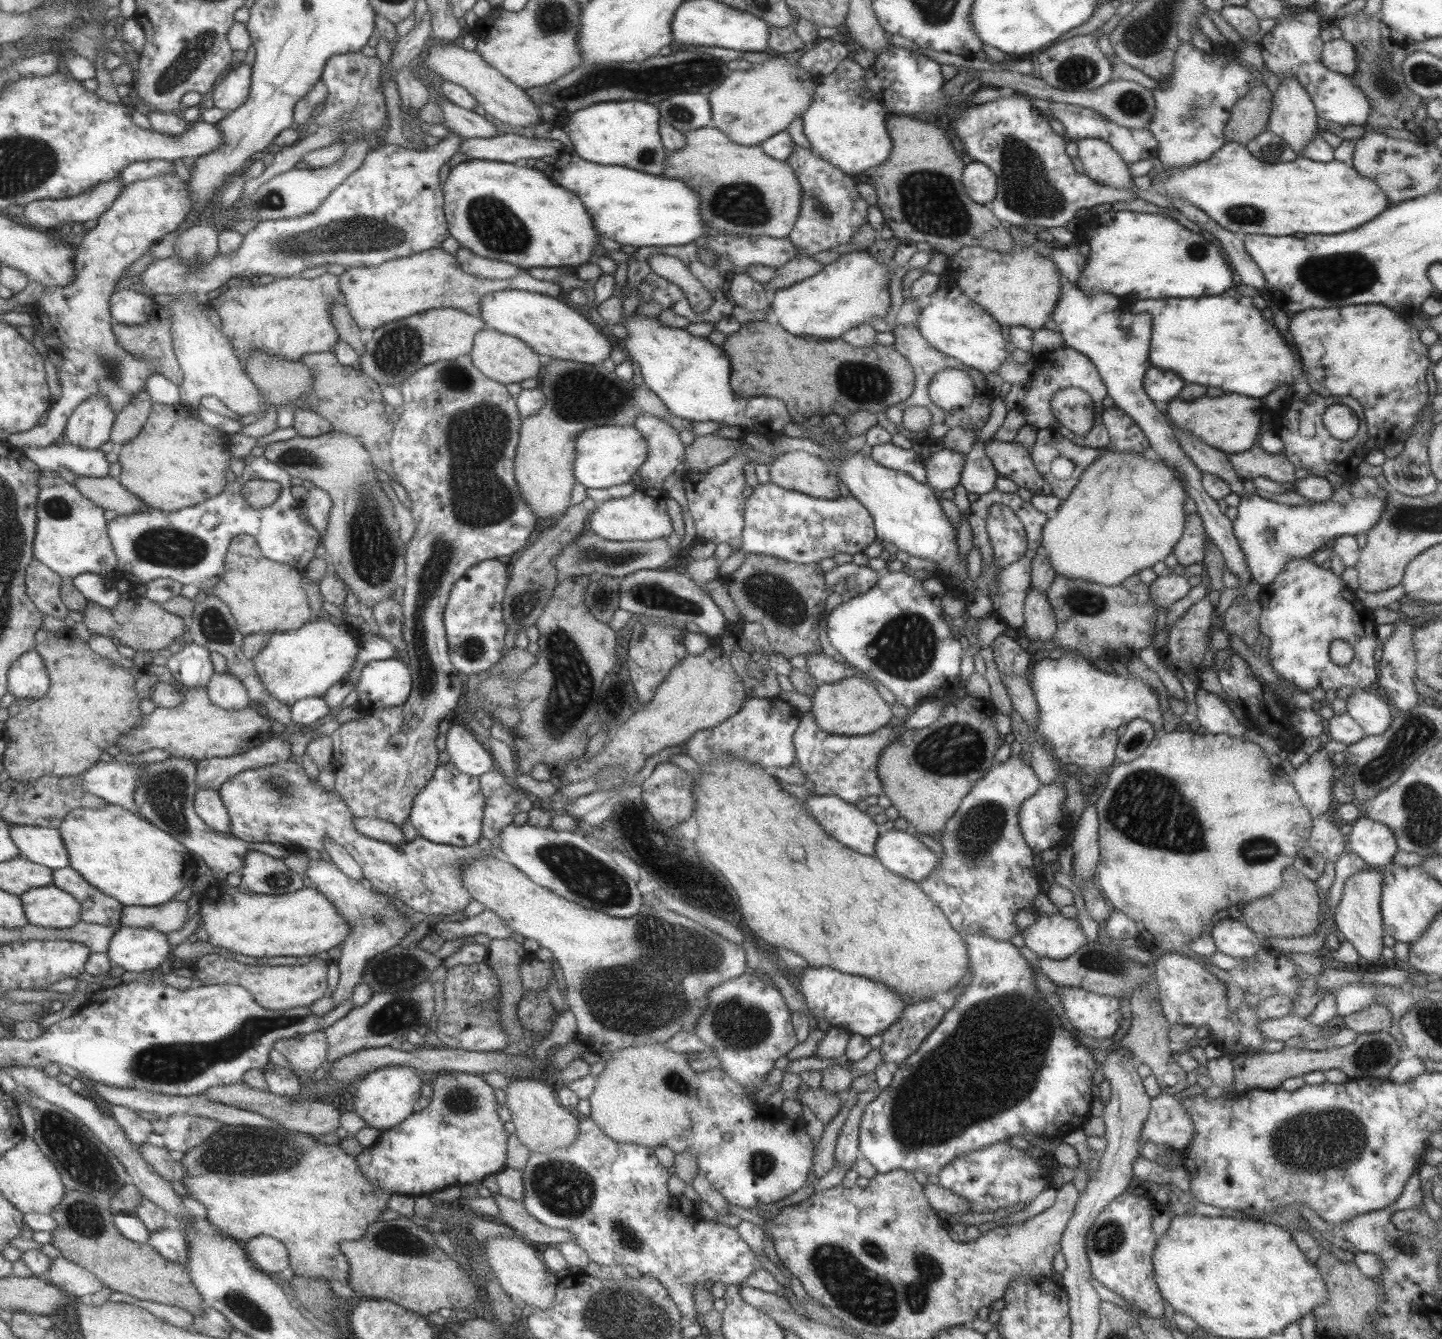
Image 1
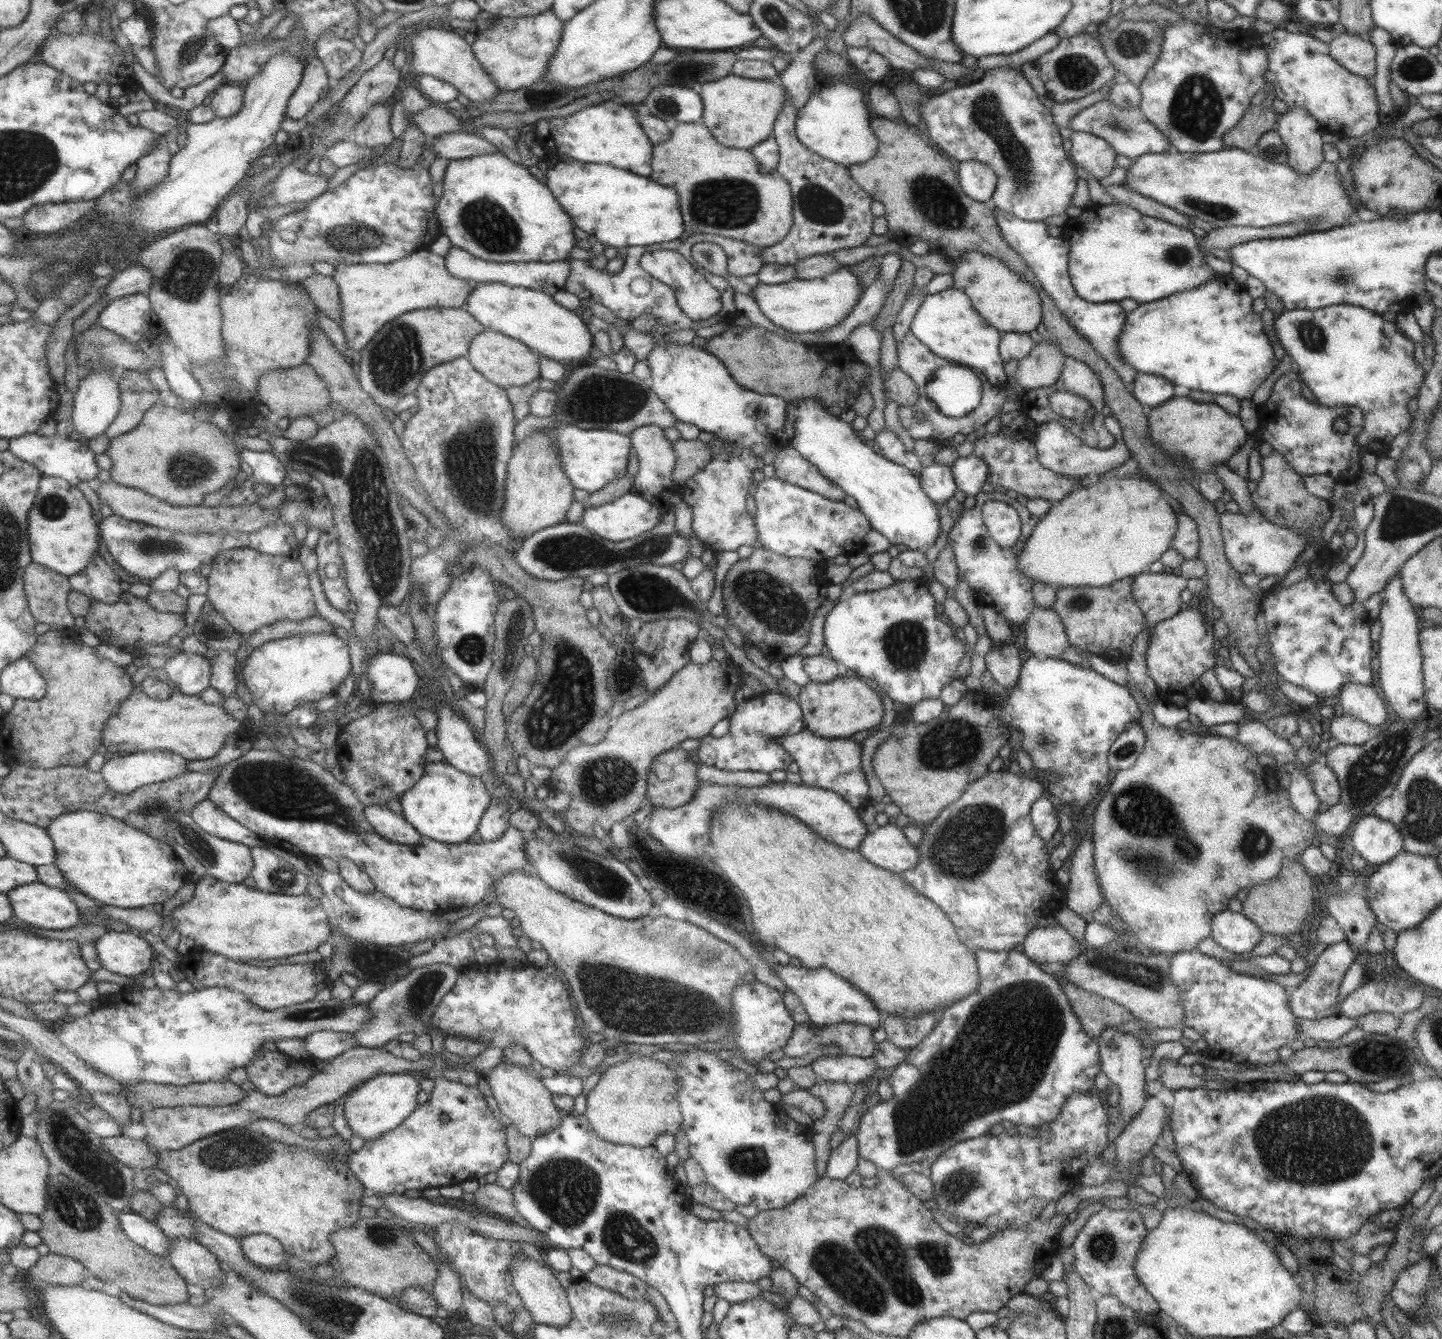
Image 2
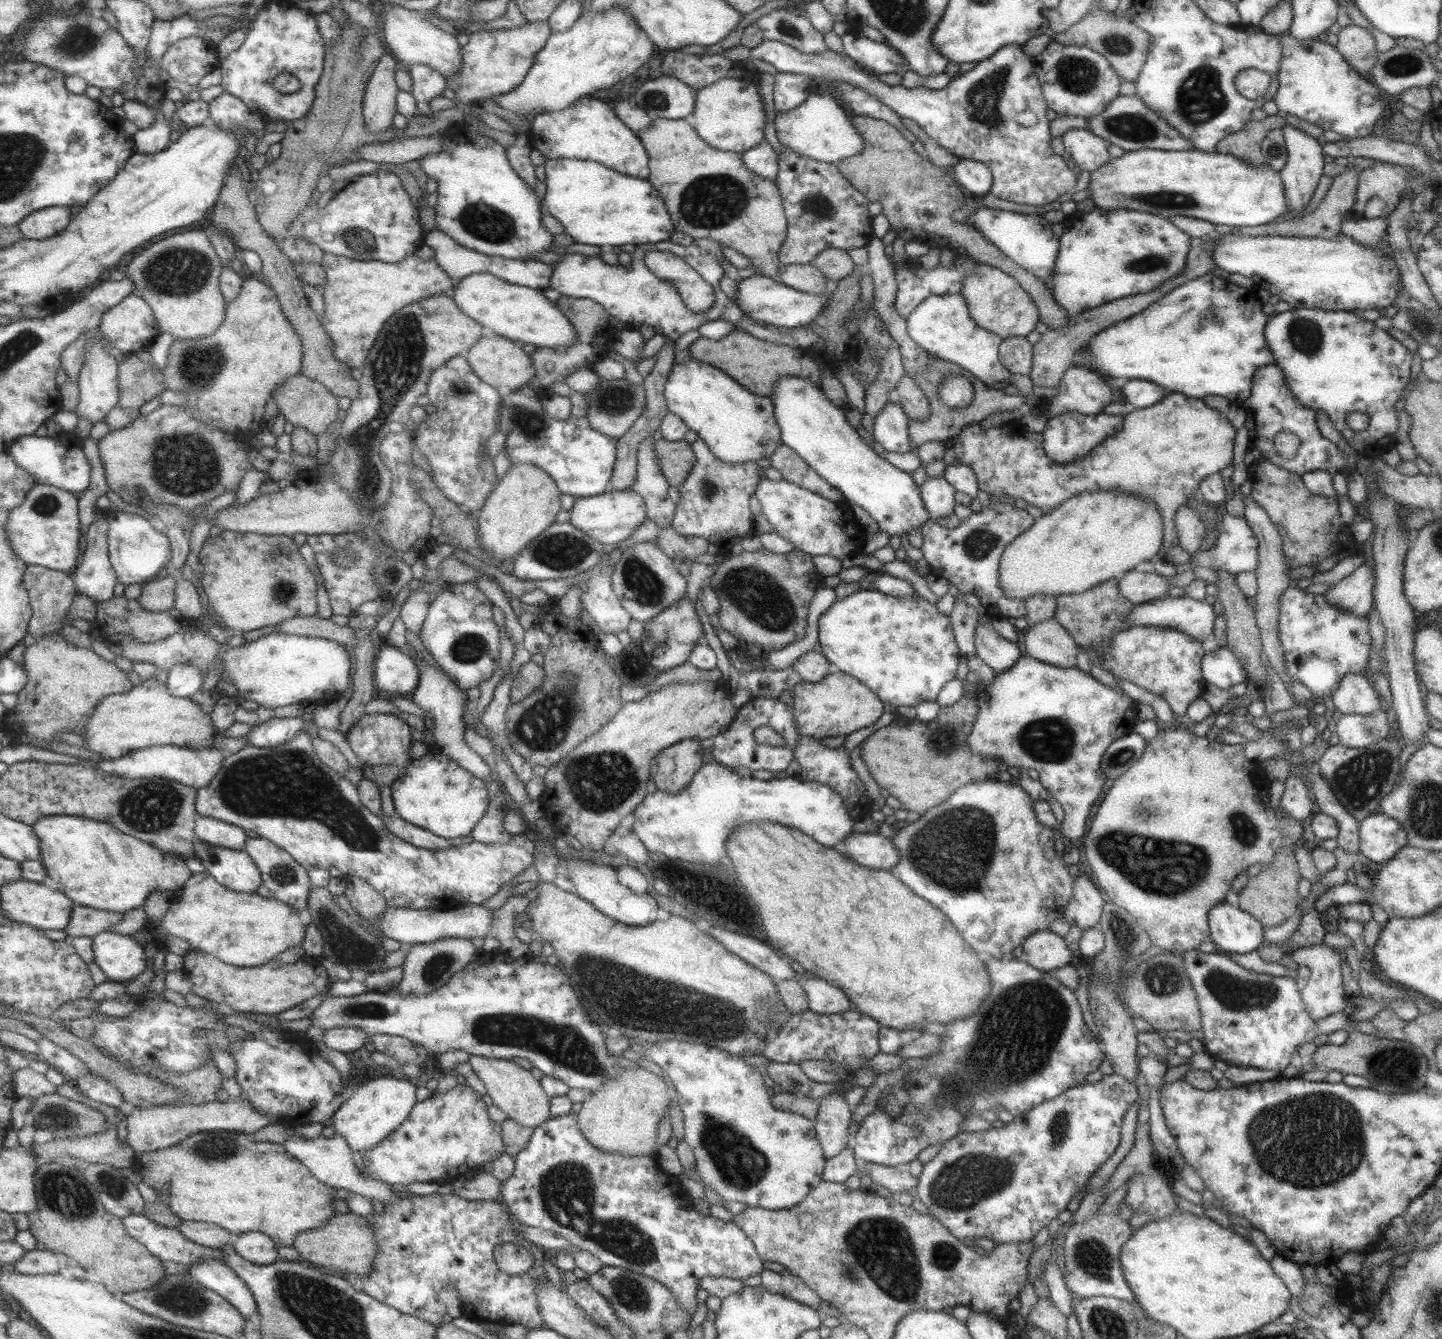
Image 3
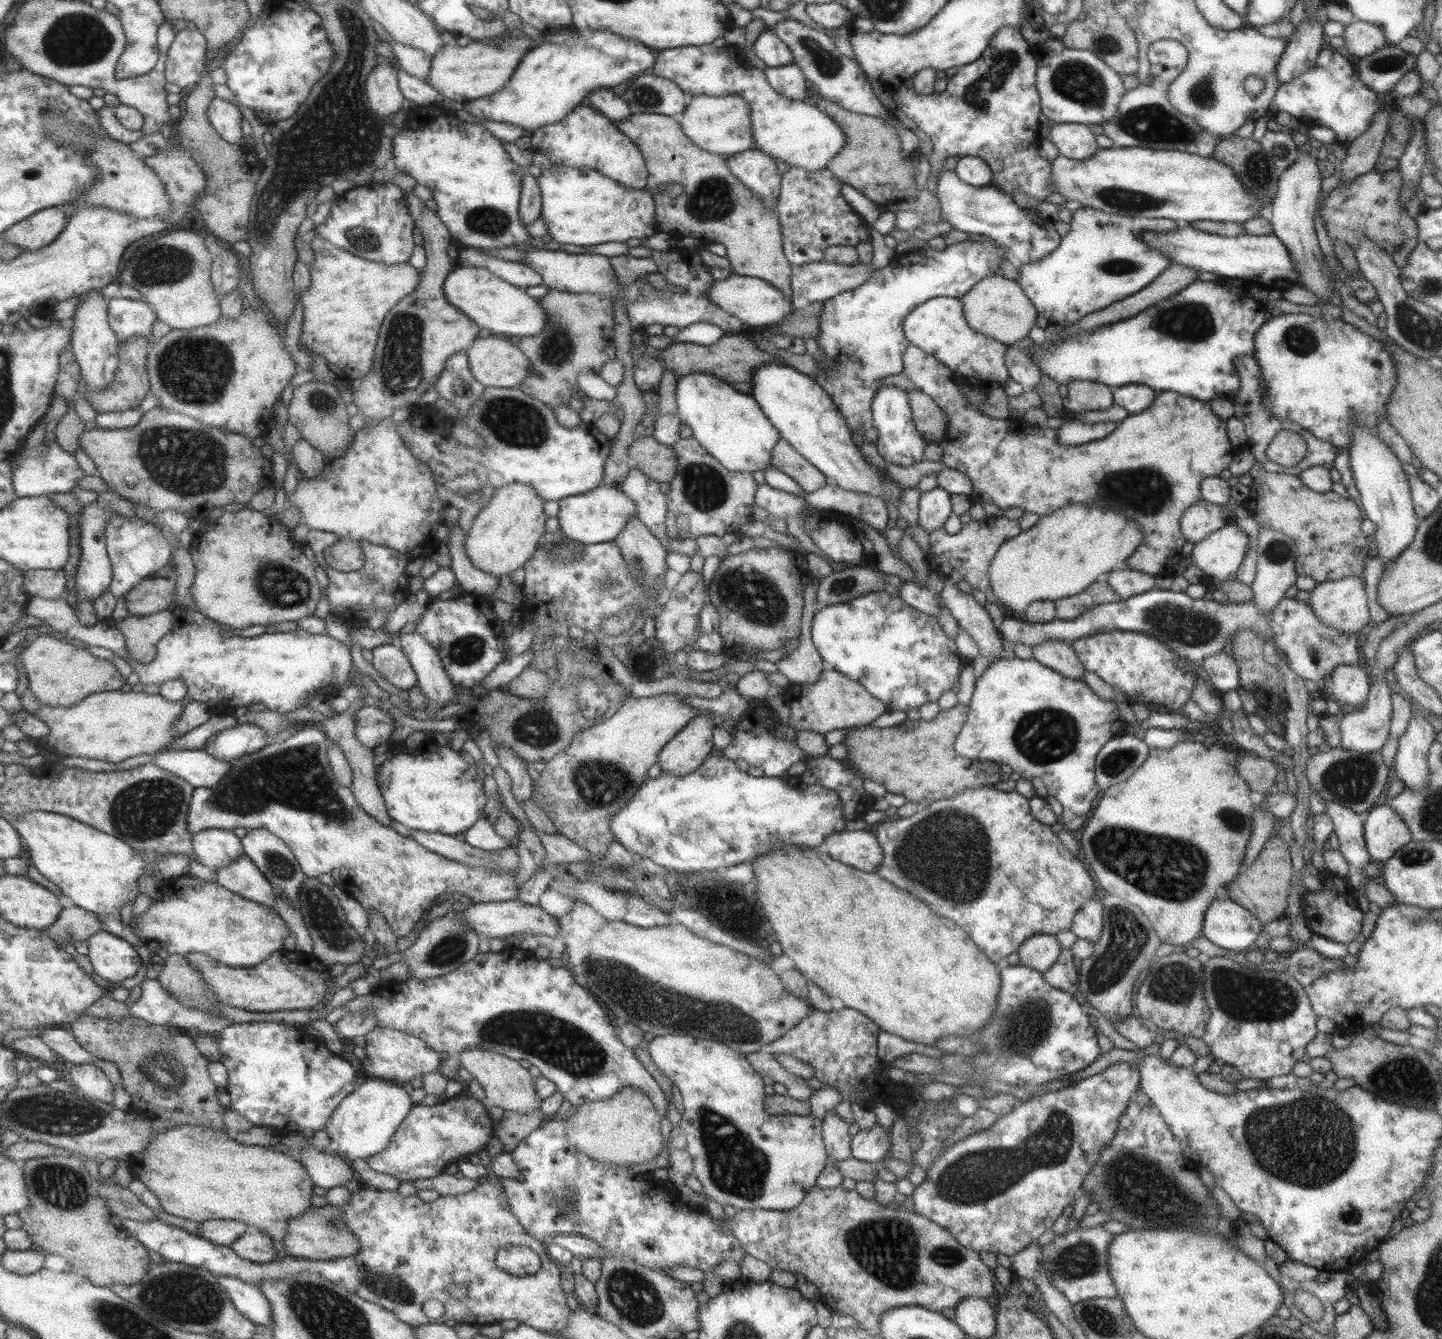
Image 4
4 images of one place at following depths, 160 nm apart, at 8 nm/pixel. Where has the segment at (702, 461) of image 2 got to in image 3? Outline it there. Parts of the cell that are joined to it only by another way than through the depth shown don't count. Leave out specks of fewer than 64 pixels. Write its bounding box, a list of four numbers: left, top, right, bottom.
[652,438,694,487]

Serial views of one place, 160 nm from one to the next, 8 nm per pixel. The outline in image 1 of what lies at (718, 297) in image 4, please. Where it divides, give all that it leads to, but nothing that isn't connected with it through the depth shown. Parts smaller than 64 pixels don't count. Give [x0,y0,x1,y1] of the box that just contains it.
[770,251,891,339]

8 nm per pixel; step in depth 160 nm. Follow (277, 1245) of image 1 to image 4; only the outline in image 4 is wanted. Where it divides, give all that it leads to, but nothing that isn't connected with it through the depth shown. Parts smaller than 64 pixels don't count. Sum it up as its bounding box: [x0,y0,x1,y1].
[232,1229,277,1263]

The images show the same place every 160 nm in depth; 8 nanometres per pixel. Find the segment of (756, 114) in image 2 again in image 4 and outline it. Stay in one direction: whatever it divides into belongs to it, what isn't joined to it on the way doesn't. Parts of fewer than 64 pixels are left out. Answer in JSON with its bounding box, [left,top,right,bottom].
[677,94,754,156]

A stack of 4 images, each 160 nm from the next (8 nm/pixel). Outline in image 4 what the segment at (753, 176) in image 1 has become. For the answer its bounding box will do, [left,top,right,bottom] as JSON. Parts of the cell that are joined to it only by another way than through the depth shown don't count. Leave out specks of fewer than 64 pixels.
[612,113,793,297]

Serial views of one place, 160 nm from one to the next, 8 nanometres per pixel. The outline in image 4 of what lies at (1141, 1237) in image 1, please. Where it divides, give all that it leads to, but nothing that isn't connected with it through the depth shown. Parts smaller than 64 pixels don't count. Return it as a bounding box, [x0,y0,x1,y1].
[1038,1225,1116,1304]

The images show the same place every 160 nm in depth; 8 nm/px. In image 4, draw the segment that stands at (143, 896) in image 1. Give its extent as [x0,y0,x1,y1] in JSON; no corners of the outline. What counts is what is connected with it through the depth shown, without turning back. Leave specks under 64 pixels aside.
[13,811,190,965]

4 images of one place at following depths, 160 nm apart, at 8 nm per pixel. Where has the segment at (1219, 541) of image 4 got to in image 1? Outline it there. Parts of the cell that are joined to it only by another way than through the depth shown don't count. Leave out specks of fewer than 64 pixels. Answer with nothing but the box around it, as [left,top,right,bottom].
[1232,488,1386,586]

